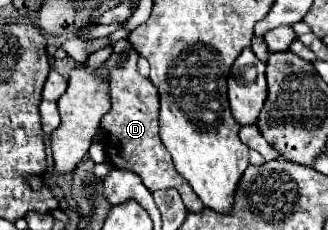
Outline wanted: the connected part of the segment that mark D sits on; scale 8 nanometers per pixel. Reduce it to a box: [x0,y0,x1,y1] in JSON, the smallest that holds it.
[101,40,205,212]

